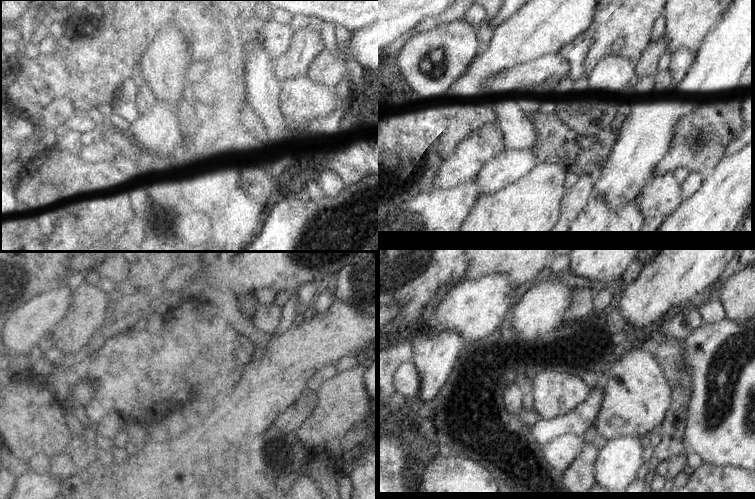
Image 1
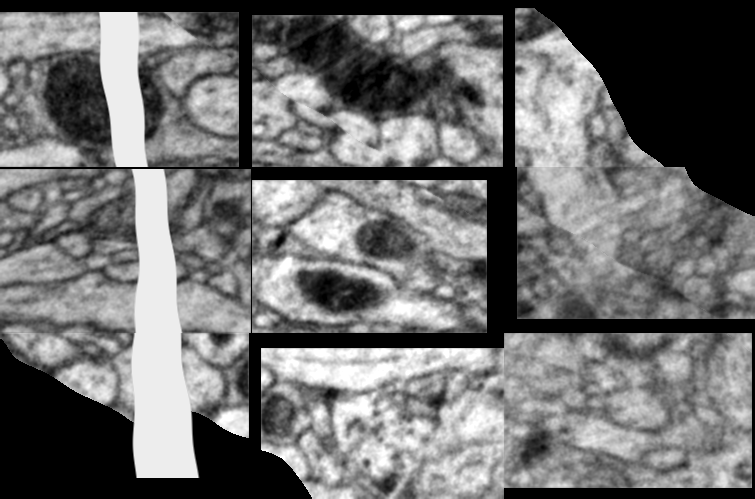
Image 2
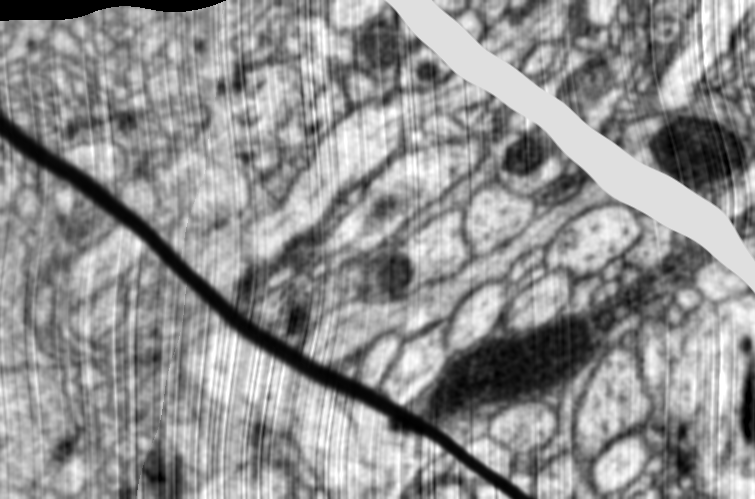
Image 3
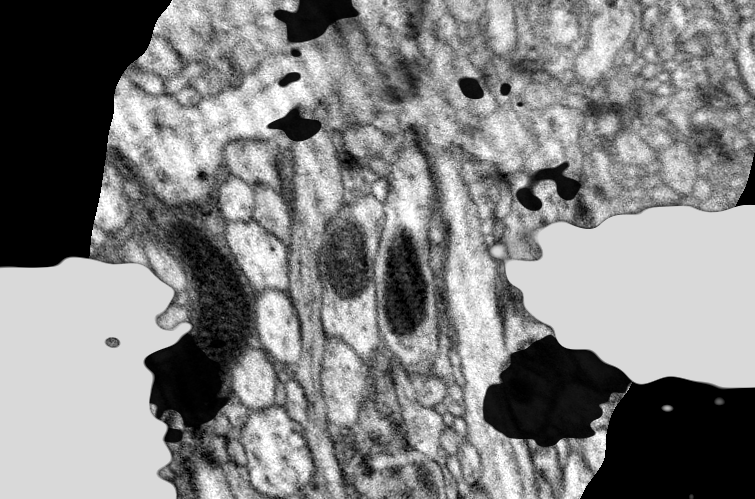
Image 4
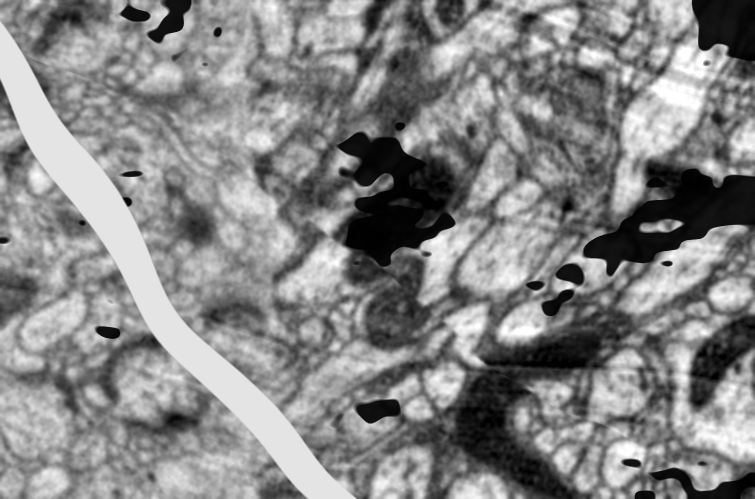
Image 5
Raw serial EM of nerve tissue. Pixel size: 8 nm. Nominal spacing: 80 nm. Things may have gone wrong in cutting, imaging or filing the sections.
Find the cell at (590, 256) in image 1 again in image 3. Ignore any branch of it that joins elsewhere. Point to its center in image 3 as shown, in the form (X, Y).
(603, 235)

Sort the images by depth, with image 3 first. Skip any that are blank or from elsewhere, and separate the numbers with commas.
3, 2, 4, 5, 1

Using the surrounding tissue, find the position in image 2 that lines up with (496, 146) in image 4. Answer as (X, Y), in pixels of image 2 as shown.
(472, 407)

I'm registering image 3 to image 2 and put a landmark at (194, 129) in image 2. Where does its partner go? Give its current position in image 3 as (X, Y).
(603, 205)

